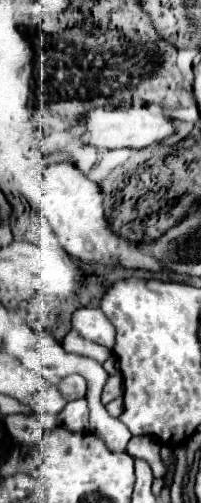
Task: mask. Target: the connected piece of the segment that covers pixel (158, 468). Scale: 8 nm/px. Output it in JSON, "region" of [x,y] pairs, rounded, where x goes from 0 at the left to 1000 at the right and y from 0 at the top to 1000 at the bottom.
{"region":[[[662,867],[637,879],[627,899],[662,911],[731,917],[771,950],[811,950],[821,930],[796,909],[801,879],[746,867]]]}

